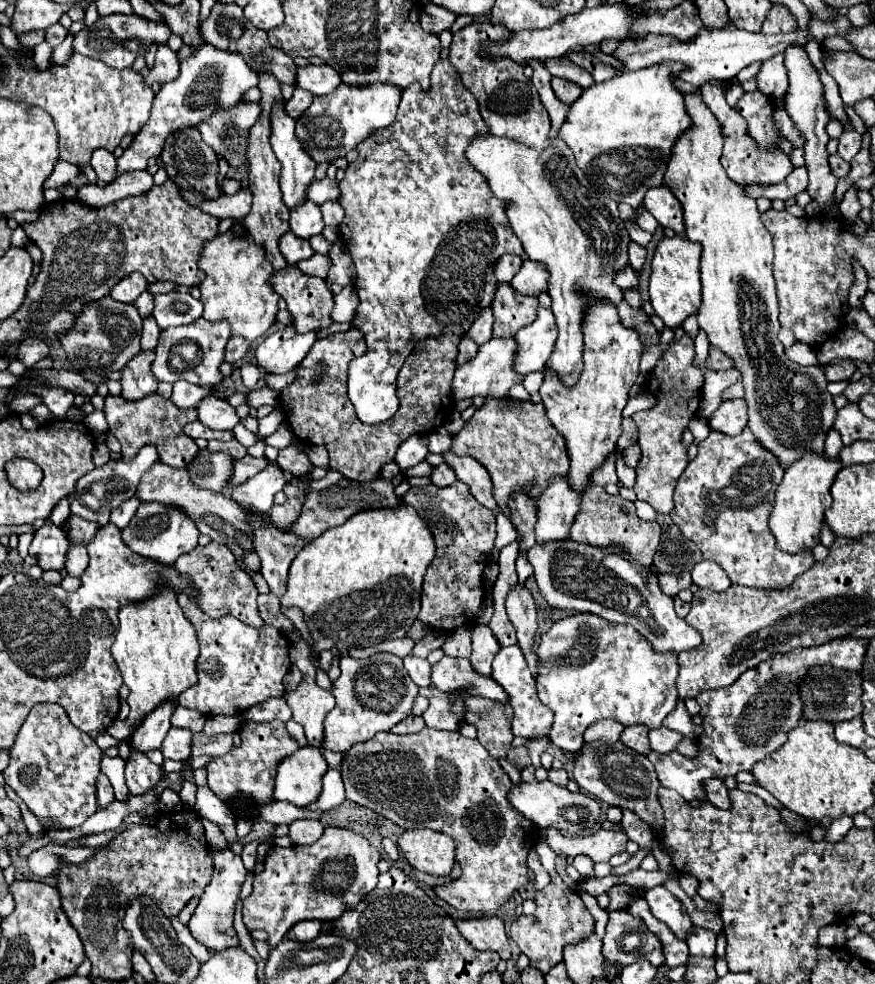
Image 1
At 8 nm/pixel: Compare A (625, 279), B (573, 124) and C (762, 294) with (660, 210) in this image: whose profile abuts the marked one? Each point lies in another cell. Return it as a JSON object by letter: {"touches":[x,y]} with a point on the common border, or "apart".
{"A":"apart","B":{"touches":[648,190]},"C":{"touches":[680,205]}}

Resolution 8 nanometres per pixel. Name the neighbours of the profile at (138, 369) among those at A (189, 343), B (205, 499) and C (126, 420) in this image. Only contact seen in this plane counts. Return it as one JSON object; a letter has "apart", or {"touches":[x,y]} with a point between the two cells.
{"A":{"touches":[151,369]},"B":"apart","C":{"touches":[136,400]}}

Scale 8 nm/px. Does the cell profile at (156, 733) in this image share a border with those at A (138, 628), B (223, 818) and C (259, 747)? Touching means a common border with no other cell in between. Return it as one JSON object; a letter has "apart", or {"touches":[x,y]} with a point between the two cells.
{"A":{"touches":[150,714]},"B":"apart","C":"apart"}

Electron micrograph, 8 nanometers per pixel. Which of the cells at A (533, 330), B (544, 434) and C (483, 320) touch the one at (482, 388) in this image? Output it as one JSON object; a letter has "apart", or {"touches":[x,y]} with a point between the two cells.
{"A":{"touches":[513,357]},"B":{"touches":[496,397]},"C":{"touches":[487,341]}}

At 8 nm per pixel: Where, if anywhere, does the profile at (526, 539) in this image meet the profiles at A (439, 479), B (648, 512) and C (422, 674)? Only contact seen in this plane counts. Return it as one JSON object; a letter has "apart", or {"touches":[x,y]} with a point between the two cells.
{"A":"apart","B":"apart","C":"apart"}

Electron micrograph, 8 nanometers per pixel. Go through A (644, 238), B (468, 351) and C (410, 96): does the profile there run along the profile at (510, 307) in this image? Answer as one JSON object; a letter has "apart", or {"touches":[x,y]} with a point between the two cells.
{"A":"apart","B":"apart","C":{"touches":[494,294]}}

